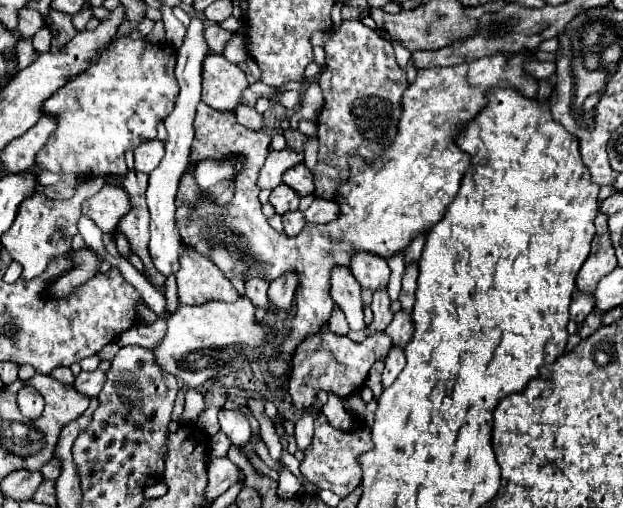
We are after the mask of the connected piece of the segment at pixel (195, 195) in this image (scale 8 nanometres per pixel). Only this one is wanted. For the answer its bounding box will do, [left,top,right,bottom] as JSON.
[175,52,537,380]

